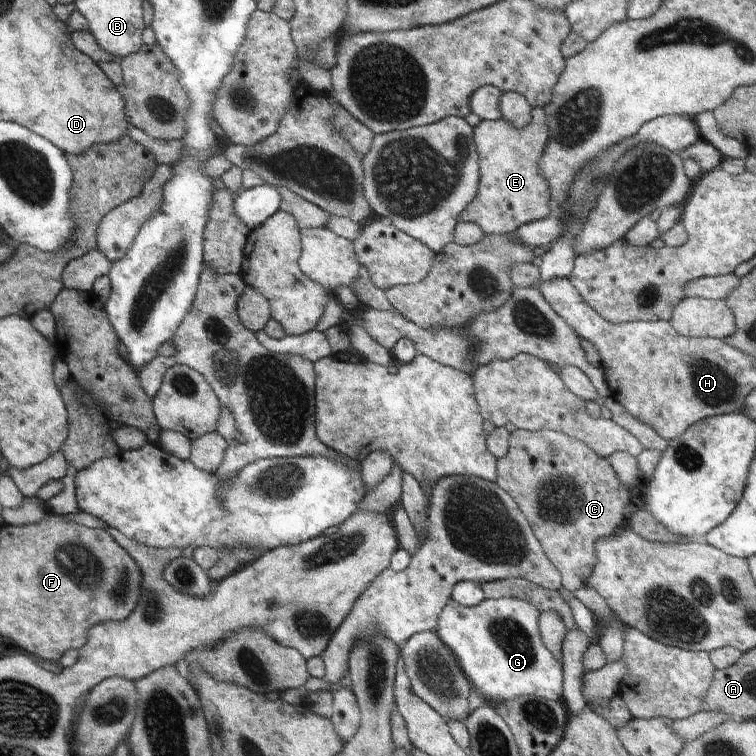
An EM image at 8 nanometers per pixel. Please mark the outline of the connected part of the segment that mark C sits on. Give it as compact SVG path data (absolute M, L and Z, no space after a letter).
M516 429L509 436L509 449L508 452L502 457L497 459L497 480L498 486L501 486L512 498L516 501L516 504L520 507L520 510L525 514L528 519L538 542L545 550L546 556L550 559L550 562L558 569L561 574L562 589L576 592L579 588L586 585L586 581L590 578L595 565L595 548L594 543L597 538L605 537L606 535L614 534L620 528L626 527L626 518L629 510L626 505L629 504L629 490L627 486L624 486L619 481L618 475L614 472L610 463L601 456L598 456L588 445L580 442L574 437L568 436L564 433L556 431L550 431L544 429L542 431L525 431L522 429Z

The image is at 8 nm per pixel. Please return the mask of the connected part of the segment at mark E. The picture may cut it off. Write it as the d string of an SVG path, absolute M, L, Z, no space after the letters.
M533 108L530 124L523 129L517 129L504 119L481 121L473 129L474 142L479 154L479 189L476 198L459 214L459 222L474 223L487 235L506 235L526 223L552 216L550 187L544 175L541 175L539 167L539 158L550 138L546 111L543 108Z

